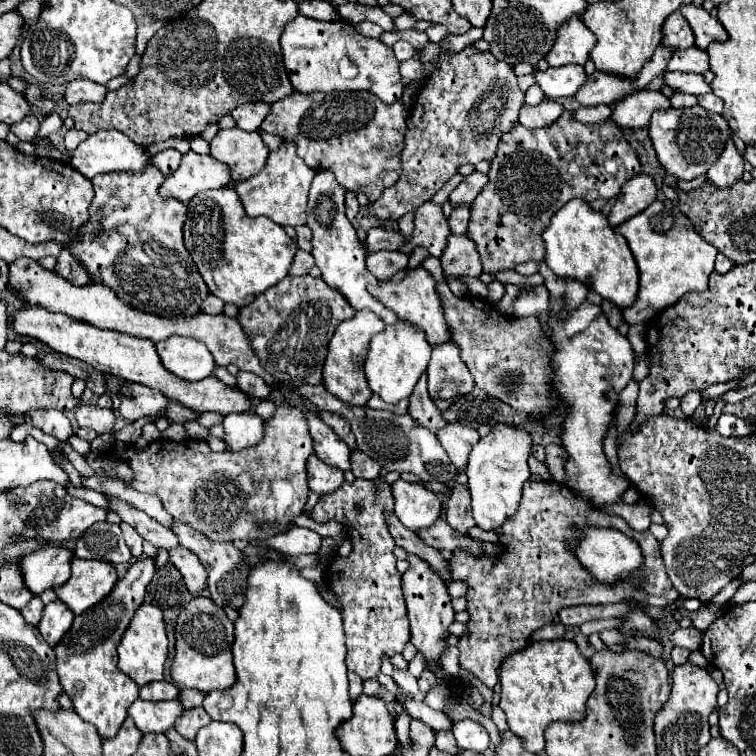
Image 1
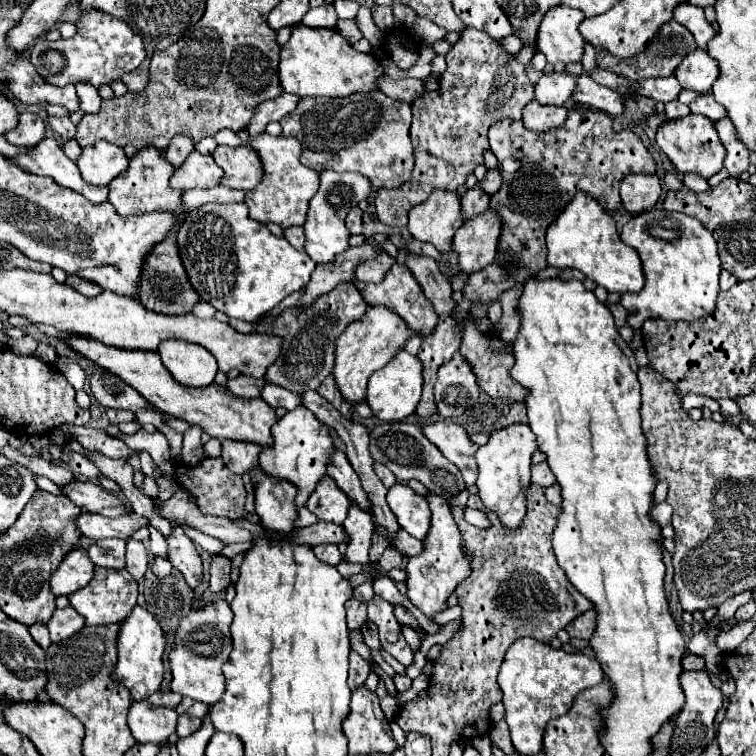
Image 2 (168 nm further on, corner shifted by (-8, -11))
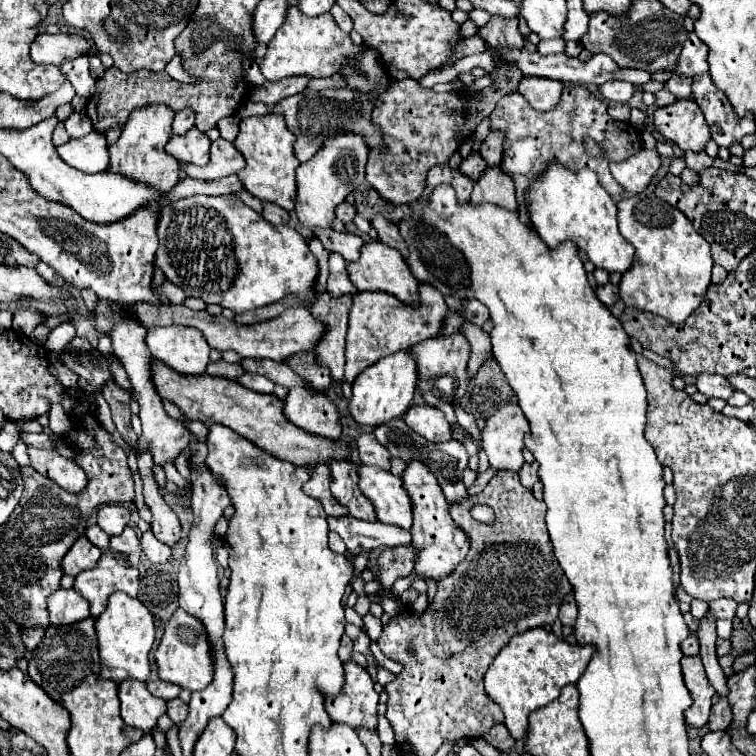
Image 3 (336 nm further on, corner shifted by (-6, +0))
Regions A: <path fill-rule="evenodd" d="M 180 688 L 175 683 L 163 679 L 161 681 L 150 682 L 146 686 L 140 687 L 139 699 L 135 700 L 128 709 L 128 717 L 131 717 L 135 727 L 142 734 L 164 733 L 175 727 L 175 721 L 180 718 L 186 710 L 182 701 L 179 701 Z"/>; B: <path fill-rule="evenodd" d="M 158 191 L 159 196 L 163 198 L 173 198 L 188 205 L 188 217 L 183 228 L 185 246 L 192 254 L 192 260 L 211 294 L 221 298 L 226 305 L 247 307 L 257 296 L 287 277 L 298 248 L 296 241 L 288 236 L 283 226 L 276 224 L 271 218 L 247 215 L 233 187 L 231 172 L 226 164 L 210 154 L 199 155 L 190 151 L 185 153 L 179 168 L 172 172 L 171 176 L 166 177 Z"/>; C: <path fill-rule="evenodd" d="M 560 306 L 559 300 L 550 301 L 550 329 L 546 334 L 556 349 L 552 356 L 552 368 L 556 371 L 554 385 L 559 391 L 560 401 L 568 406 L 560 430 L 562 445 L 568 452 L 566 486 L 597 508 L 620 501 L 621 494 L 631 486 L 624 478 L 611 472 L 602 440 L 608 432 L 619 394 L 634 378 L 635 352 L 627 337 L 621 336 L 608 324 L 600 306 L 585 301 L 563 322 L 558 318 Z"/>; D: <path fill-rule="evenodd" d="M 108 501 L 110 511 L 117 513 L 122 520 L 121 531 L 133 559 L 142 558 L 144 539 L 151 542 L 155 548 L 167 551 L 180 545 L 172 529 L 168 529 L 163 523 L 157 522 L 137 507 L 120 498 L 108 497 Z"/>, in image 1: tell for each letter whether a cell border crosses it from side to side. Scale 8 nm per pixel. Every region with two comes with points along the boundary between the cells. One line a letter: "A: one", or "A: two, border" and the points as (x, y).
A: two, border (139, 699), (152, 701), (177, 699)
B: two, border (232, 186), (202, 190), (188, 204)
C: one
D: two, border (122, 522), (128, 523), (144, 538)

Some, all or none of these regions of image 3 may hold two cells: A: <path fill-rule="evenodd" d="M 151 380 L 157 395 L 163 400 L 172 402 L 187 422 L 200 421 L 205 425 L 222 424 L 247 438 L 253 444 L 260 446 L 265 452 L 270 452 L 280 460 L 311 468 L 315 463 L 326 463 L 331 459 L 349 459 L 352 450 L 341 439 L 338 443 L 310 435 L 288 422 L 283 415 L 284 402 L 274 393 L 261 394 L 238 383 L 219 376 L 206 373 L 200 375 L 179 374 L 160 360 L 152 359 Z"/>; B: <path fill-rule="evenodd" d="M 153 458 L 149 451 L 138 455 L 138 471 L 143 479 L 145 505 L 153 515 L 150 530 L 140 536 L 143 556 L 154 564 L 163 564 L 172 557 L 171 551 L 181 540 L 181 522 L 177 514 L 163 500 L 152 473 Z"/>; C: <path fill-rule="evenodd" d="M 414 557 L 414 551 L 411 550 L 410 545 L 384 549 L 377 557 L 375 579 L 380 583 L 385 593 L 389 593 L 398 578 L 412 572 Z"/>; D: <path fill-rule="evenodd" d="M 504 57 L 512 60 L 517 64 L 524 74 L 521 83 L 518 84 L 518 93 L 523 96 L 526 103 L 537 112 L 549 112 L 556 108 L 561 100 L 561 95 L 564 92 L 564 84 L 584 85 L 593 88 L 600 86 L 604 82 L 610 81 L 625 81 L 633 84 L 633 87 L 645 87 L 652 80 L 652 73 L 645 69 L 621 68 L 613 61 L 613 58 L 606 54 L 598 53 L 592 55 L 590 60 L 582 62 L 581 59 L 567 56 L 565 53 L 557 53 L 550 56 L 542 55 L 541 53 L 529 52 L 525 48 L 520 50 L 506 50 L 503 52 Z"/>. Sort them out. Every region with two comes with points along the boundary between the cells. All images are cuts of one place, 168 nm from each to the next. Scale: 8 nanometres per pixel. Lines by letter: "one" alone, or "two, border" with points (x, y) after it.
A: one
B: two, border (150, 528), (150, 531), (160, 541), (171, 547)
C: one
D: two, border (524, 76), (535, 75), (556, 79), (564, 83)

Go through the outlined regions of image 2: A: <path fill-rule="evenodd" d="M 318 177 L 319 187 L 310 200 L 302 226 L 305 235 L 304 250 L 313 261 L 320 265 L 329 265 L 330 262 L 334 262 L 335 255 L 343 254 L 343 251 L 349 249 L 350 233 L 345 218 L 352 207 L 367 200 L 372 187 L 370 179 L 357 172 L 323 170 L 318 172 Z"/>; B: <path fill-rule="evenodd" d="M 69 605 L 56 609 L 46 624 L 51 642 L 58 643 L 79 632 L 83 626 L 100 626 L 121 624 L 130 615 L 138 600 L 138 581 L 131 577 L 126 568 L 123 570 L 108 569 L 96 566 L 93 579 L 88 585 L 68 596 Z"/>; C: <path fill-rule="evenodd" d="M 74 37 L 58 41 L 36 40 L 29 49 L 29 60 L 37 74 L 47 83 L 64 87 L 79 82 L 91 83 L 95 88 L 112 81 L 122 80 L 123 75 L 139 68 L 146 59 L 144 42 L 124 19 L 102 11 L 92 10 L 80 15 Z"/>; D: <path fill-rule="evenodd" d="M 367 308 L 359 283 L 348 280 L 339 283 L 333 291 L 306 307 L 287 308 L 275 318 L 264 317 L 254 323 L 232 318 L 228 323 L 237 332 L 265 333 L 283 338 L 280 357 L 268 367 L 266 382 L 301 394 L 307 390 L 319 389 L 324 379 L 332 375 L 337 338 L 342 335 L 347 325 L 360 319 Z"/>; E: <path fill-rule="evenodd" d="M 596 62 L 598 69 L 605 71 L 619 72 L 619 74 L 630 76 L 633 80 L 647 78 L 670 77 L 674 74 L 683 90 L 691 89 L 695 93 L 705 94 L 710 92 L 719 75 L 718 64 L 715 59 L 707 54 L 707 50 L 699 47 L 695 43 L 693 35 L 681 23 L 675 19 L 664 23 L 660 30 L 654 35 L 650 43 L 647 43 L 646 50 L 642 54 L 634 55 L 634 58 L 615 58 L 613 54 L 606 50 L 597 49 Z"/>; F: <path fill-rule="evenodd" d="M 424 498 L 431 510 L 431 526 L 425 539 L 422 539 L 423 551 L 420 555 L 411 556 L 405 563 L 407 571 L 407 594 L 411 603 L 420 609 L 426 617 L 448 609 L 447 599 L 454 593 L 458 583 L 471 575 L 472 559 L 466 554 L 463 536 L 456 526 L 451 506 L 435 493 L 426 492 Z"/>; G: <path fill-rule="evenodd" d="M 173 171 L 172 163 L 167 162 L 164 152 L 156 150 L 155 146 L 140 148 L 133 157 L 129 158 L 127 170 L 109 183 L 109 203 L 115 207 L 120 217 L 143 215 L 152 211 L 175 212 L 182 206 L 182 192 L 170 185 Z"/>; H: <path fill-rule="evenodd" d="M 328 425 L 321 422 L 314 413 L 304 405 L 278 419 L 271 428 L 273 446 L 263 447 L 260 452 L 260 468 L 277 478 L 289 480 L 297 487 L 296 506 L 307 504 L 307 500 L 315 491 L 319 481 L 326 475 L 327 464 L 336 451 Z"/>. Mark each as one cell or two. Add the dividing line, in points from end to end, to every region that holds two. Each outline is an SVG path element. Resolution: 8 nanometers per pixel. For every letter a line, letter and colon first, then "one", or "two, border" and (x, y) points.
A: one
B: two, border (69, 604), (82, 616), (86, 625)
C: one
D: one
E: two, border (697, 45), (674, 69), (674, 73)
F: one
G: one
H: one

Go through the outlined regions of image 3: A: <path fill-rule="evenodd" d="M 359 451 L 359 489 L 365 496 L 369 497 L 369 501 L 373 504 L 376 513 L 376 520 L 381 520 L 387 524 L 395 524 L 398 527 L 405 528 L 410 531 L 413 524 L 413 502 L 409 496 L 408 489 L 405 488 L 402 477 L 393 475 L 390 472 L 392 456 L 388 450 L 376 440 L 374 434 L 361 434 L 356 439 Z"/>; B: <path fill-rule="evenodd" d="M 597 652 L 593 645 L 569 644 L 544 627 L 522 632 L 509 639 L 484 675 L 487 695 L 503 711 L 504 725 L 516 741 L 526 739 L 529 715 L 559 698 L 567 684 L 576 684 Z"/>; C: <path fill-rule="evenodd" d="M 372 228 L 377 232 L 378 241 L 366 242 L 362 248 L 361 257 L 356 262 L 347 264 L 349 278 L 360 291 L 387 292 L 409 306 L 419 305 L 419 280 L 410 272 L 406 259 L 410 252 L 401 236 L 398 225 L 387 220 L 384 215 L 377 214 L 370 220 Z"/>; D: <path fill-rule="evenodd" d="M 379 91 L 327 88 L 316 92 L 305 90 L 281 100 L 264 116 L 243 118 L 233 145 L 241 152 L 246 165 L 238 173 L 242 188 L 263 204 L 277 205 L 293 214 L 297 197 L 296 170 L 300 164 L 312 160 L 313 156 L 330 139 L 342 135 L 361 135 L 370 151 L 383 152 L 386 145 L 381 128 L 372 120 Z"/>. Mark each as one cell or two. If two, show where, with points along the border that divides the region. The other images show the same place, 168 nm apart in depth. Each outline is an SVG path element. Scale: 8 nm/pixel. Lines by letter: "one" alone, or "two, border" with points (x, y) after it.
A: two, border (361, 465), (373, 465), (389, 471)
B: one
C: two, border (378, 241), (394, 247), (405, 259)
D: two, border (271, 112), (282, 116), (286, 128), (294, 136), (293, 153), (301, 163)

